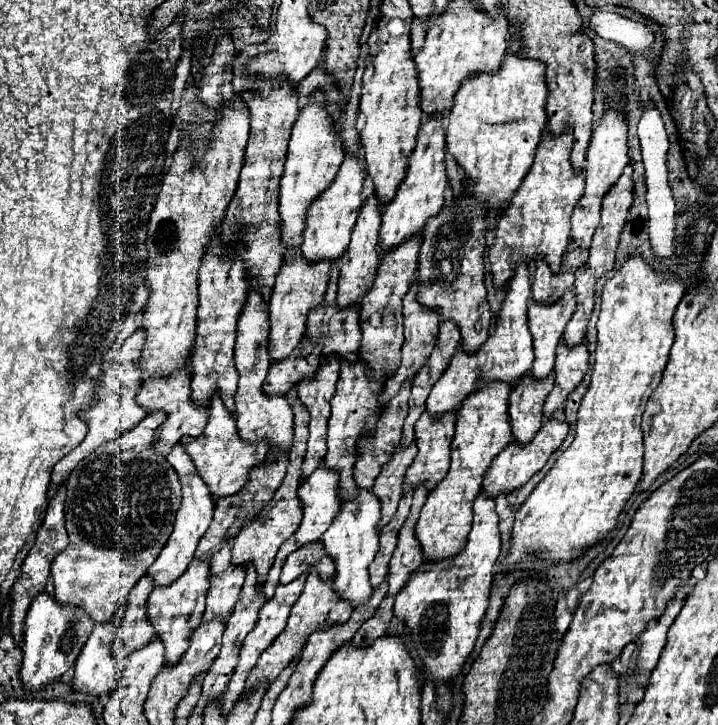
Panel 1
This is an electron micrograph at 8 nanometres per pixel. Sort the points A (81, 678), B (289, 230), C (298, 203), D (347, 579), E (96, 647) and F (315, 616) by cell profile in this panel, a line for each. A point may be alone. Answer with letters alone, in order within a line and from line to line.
A E
B C
D
F

